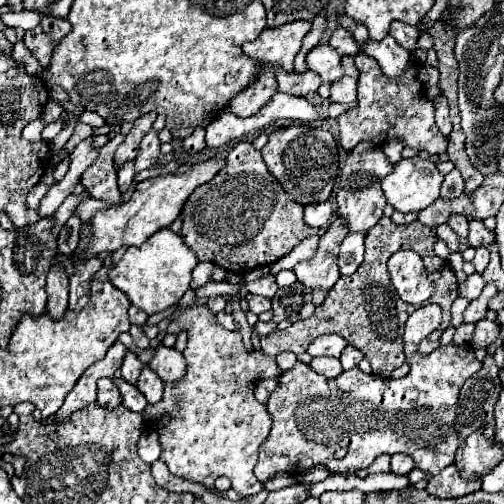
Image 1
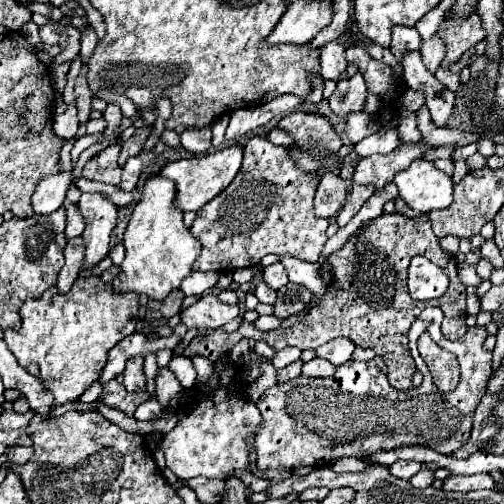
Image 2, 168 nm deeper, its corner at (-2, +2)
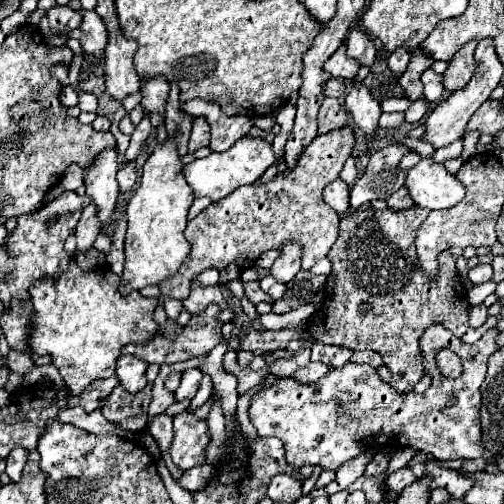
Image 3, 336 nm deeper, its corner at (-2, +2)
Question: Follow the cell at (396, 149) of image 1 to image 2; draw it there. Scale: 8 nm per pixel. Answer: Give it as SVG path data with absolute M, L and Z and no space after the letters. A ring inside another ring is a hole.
M400 112L398 134L400 134L402 142L420 142L422 140L422 134L416 126L416 114L414 112Z

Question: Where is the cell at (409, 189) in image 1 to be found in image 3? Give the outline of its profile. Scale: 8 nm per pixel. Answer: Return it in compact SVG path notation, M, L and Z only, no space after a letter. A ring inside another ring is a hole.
M420 160L408 170L406 188L414 204L428 210L452 208L464 196L464 186L432 160Z

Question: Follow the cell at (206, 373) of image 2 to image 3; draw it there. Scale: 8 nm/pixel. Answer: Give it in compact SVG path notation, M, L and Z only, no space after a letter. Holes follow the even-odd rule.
M204 374L204 376L202 376L202 382L200 382L200 386L198 386L198 394L192 398L190 410L202 406L210 396L212 396L212 378L210 378L208 374Z

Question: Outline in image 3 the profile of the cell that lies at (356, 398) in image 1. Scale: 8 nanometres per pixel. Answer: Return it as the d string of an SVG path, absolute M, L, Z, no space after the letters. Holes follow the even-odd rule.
M442 324L428 326L420 338L420 354L424 360L424 370L432 378L432 384L426 392L422 392L422 394L414 394L414 392L396 394L390 388L390 384L380 380L378 370L374 366L348 362L342 368L330 370L324 378L320 378L314 384L302 384L294 378L280 378L268 390L256 392L252 396L252 402L250 402L250 420L262 438L276 436L282 440L282 444L286 448L286 462L290 466L296 466L296 468L310 464L310 466L322 466L322 468L336 470L338 466L342 466L342 462L348 462L350 458L356 458L358 454L362 454L362 450L374 450L376 452L376 450L386 448L386 446L388 448L406 446L406 448L422 450L422 452L432 454L438 460L484 458L484 448L480 444L480 438L482 438L482 430L480 430L480 402L482 402L480 386L482 386L482 380L486 378L486 362L488 362L490 354L498 348L494 342L496 336L498 336L498 328L490 328L478 342L462 344L460 338L456 338ZM436 348L450 348L452 352L456 352L460 356L462 366L464 366L464 372L460 378L446 380L446 378L442 378L442 374L438 374L438 370L432 362L432 354ZM450 398L454 398L456 404L448 406Z

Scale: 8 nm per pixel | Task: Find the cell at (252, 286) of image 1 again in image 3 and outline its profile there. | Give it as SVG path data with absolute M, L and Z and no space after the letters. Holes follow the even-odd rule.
M286 242L280 252L282 252L282 256L272 264L270 276L274 276L282 284L288 284L296 276L296 272L300 270L302 250L296 242Z

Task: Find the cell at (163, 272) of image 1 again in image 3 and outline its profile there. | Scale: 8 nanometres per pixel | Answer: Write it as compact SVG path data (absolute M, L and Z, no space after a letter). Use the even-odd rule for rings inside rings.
M172 140L158 144L142 168L142 182L126 208L126 262L120 294L130 294L132 290L142 290L146 286L164 282L178 272L184 258L190 254L190 242L186 242L184 238L184 228L186 214L190 210L190 204L194 202L194 194L180 170L180 156Z

